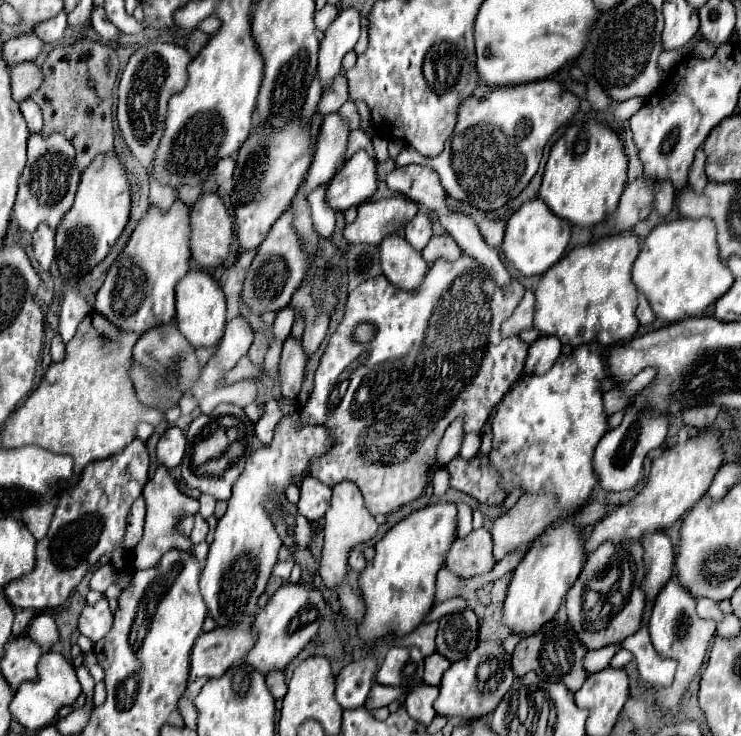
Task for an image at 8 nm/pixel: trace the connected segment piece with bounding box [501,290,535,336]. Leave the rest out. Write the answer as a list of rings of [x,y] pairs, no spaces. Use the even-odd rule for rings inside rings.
[[[527,290],[515,312],[501,326],[501,332],[505,336],[519,336],[521,330],[529,330],[533,326],[533,312],[535,312],[535,296],[533,290]]]

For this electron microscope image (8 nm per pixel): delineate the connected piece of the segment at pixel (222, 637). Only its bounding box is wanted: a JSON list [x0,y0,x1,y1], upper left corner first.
[189,622,255,680]

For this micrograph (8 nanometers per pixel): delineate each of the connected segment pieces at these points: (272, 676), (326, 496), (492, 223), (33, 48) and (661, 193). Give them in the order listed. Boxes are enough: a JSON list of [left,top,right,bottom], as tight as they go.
[[267,670,287,698],[299,476,331,522],[479,220,505,248],[3,34,43,66],[655,180,675,218]]

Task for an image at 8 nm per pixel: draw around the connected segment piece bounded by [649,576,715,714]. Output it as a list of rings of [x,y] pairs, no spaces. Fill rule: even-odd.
[[[671,576],[671,580],[663,586],[663,590],[659,592],[659,596],[653,604],[653,614],[649,620],[649,634],[651,634],[651,642],[653,642],[659,656],[673,658],[679,662],[673,686],[669,686],[669,690],[657,690],[659,706],[669,708],[675,714],[679,710],[683,692],[687,690],[691,678],[697,674],[697,670],[701,668],[701,664],[705,660],[709,640],[715,636],[715,622],[713,620],[701,620],[695,614],[695,598],[691,596],[691,592],[685,586],[681,586],[677,576]],[[681,624],[685,626],[685,634],[679,632]]]

